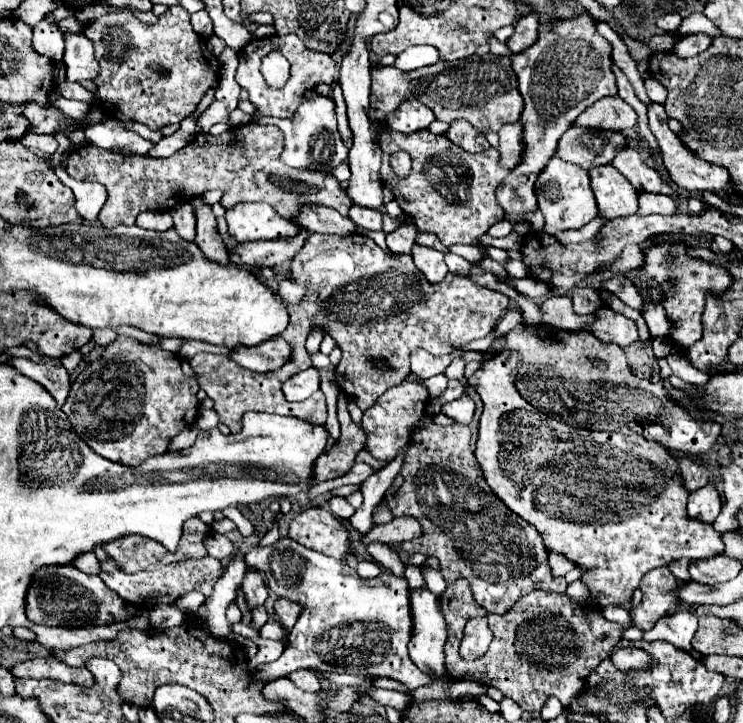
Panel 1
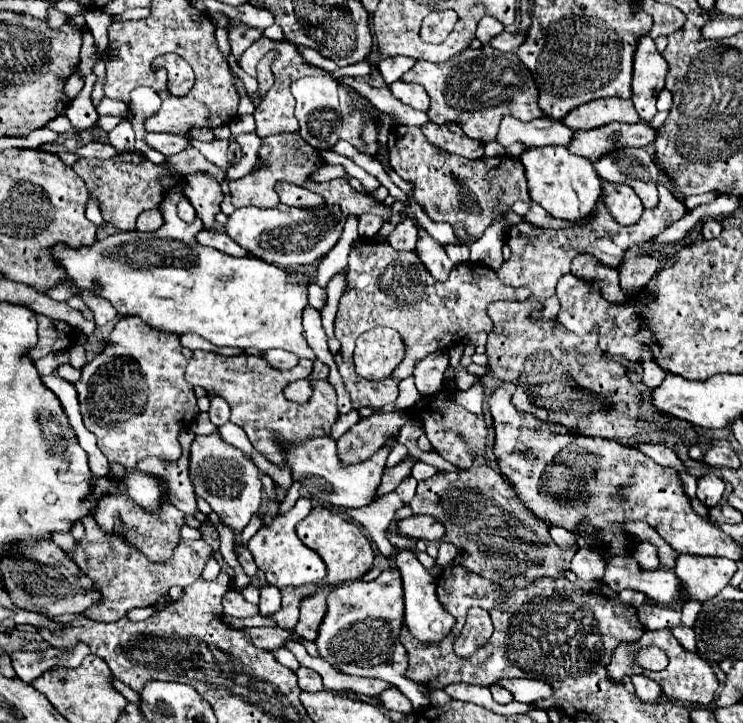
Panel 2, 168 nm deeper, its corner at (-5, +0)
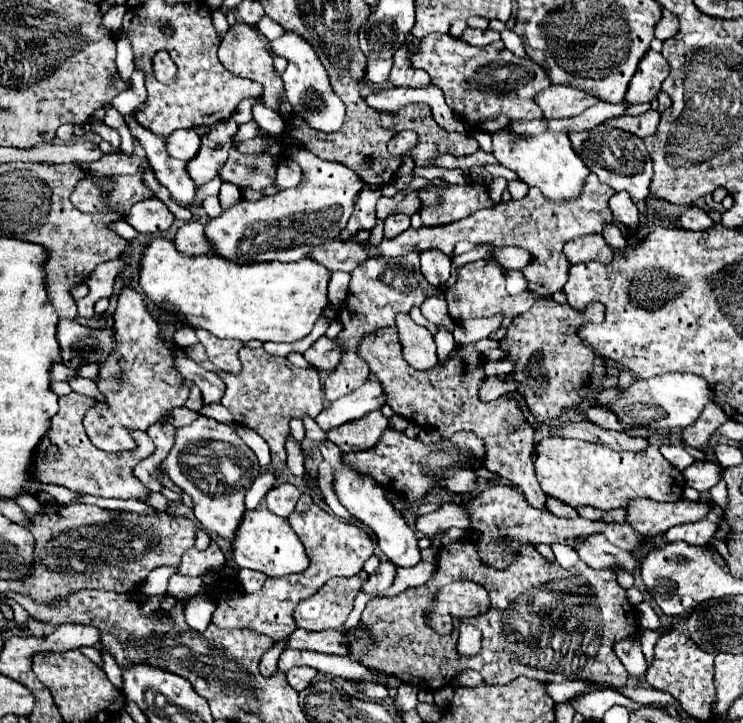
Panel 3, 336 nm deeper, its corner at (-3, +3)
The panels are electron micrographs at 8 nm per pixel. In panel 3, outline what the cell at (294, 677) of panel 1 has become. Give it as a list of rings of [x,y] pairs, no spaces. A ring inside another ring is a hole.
[[[291,668],[287,674],[287,682],[295,688],[295,690],[305,690],[313,678],[317,676],[317,672],[313,668]]]

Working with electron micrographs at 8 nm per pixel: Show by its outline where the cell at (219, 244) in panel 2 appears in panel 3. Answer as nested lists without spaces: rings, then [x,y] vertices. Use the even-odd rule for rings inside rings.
[[[195,220],[183,224],[175,236],[175,248],[179,252],[183,252],[183,256],[197,256],[197,254],[209,252],[211,246],[209,246],[209,242],[205,242],[203,224],[199,224]]]

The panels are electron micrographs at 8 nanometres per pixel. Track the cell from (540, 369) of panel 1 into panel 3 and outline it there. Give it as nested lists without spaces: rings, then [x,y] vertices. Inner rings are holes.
[[[537,298],[535,304],[521,316],[513,318],[507,328],[501,348],[509,350],[509,360],[515,362],[515,372],[499,378],[513,378],[519,382],[519,396],[527,402],[529,412],[539,422],[557,420],[559,410],[575,406],[587,396],[589,390],[585,386],[599,386],[605,378],[603,360],[575,334],[579,324],[587,320],[599,322],[601,318],[605,318],[605,308],[599,302],[589,304],[585,312],[577,312],[569,304],[561,306],[551,298]]]

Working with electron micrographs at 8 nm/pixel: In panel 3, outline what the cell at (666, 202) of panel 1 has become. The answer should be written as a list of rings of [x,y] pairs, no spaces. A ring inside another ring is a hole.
[[[601,124],[597,128],[591,128],[589,132],[569,132],[569,140],[577,156],[581,156],[585,166],[593,174],[597,174],[603,184],[609,184],[615,192],[629,192],[633,200],[647,198],[649,182],[653,176],[653,162],[639,136],[633,136],[619,128],[609,128],[609,124]]]

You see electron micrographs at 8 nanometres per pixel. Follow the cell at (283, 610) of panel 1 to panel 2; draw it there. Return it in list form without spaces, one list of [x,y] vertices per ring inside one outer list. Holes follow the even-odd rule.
[[[323,587],[319,589],[315,595],[303,599],[303,603],[299,605],[299,623],[295,625],[295,633],[307,641],[315,641],[317,637],[317,629],[319,629],[319,623],[323,621],[323,615],[325,615],[325,597],[329,593],[331,587]]]

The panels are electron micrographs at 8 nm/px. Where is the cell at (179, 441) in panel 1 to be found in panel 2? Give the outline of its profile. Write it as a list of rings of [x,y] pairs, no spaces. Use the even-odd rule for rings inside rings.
[[[183,429],[179,433],[179,441],[183,447],[183,455],[177,461],[147,457],[137,465],[137,471],[161,477],[167,485],[169,501],[185,515],[195,515],[199,511],[197,495],[189,481],[189,457],[191,457],[191,443],[195,441],[195,433],[189,429]]]

